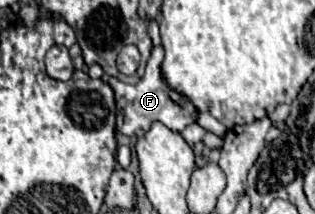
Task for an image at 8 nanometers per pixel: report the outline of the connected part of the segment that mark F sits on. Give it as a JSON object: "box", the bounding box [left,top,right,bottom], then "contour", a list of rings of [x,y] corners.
{"box":[109,46,197,138],"contour":[[[155,46],[147,62],[145,74],[137,84],[125,84],[117,78],[109,78],[109,86],[113,88],[115,100],[117,100],[117,132],[139,138],[151,128],[153,122],[163,122],[173,132],[183,132],[185,126],[197,122],[195,106],[185,96],[173,92],[163,80],[161,64],[163,64],[163,48]]]}

